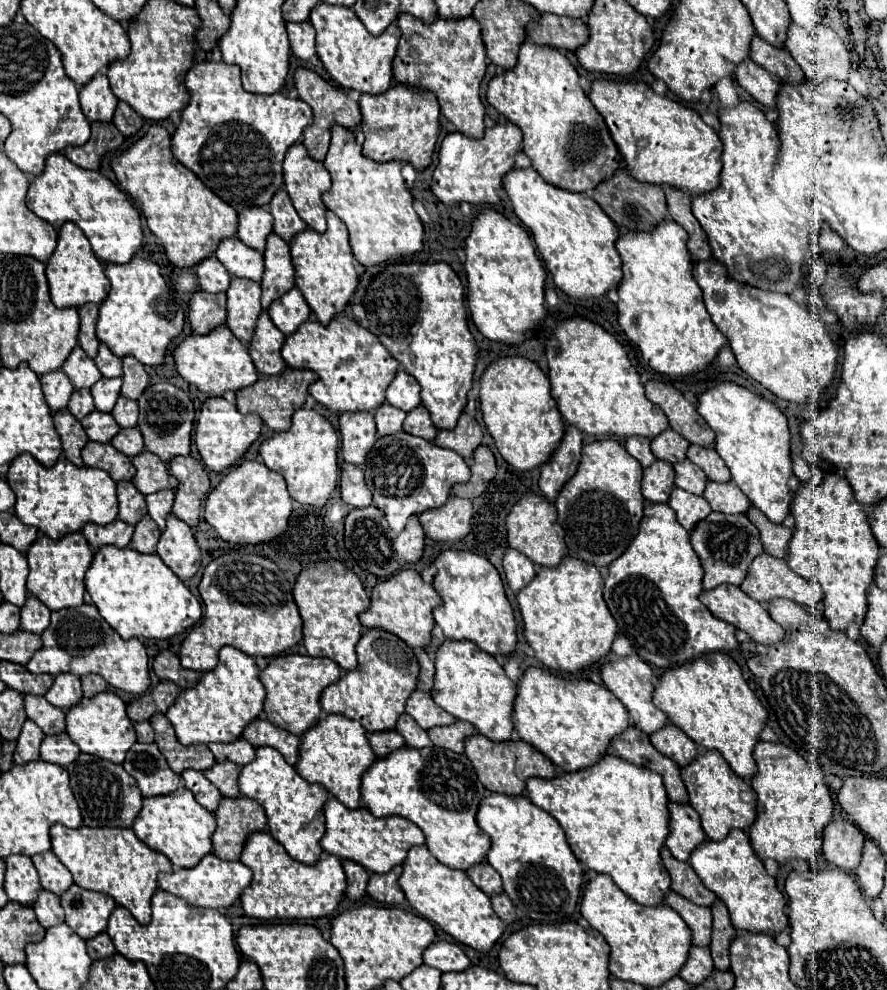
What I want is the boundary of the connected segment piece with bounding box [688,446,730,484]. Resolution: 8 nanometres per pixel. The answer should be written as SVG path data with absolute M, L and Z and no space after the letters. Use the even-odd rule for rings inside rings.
M690 446L688 448L688 460L700 466L708 480L712 482L730 482L730 470L724 464L724 460L718 456L714 448L702 448L702 446Z

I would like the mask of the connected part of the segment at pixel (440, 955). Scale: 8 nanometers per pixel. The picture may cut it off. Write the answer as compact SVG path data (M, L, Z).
M438 940L424 950L424 964L442 972L464 972L470 960L458 944Z

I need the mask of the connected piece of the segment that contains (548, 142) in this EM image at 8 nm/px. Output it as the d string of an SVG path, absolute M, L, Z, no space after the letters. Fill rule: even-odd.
M524 42L520 48L518 64L512 70L506 70L492 78L486 98L488 102L506 116L508 122L516 124L522 130L522 152L530 158L532 168L544 176L550 184L570 190L570 192L586 192L594 190L602 180L610 178L622 164L622 158L618 154L618 148L614 140L610 138L610 132L594 108L594 104L588 100L586 92L582 90L578 82L576 68L564 58L560 52L552 48L540 48L532 42Z

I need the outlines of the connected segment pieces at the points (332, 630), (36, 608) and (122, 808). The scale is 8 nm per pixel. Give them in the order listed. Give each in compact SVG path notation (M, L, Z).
M328 560L328 562L318 562L312 568L306 568L300 572L296 586L294 586L294 600L298 604L300 616L304 620L304 646L308 650L310 656L324 656L334 660L338 666L342 666L342 670L354 670L356 668L356 644L362 636L362 624L358 622L358 614L362 614L364 610L368 610L370 606L370 598L360 582L360 578L348 570L342 562L338 560Z
M28 596L22 608L22 630L32 634L42 634L50 626L50 610L34 596Z
M80 754L76 762L68 768L70 786L78 800L84 826L90 828L130 828L138 810L142 808L142 794L136 786L136 780L120 766L90 754Z

